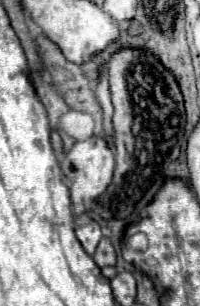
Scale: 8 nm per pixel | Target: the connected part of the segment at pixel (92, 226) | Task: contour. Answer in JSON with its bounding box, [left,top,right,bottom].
[76,221,102,255]

